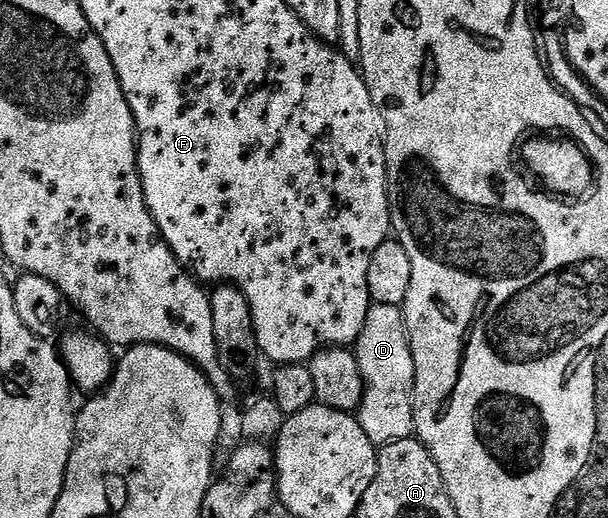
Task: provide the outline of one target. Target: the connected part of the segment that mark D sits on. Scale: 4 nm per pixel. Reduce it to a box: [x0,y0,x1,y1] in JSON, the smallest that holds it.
[354,304,414,446]

